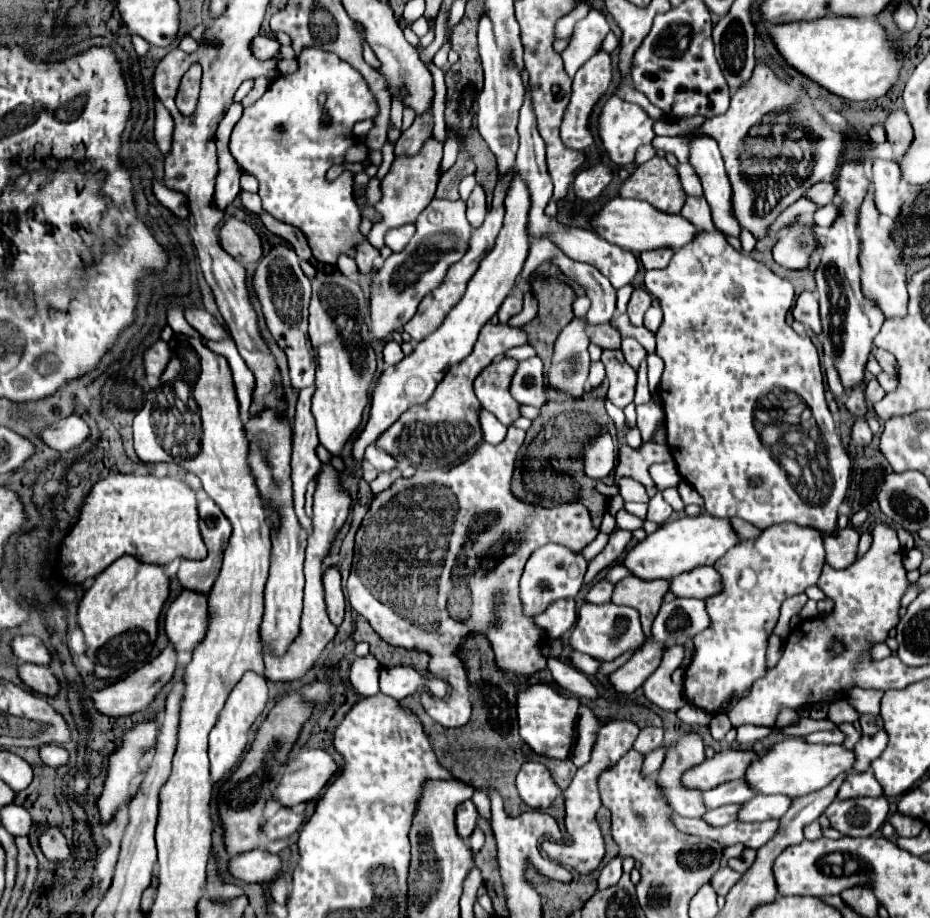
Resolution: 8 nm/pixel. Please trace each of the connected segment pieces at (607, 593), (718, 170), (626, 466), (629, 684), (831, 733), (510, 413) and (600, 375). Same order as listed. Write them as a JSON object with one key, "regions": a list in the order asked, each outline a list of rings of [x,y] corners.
{"regions":[[[[600,580],[600,582],[592,584],[588,594],[586,594],[586,602],[590,602],[590,604],[606,604],[606,602],[610,602],[612,586],[614,584],[610,584],[606,580]]],[[[696,130],[692,132],[686,132],[682,136],[690,136],[690,142],[688,142],[688,150],[690,150],[690,166],[694,168],[694,172],[698,174],[700,182],[702,182],[702,188],[704,188],[704,198],[708,200],[710,204],[710,210],[712,210],[712,222],[718,230],[722,230],[724,234],[728,236],[734,236],[734,238],[740,238],[740,222],[736,220],[734,216],[734,210],[732,210],[732,186],[730,186],[730,180],[728,180],[728,174],[726,174],[726,168],[724,168],[724,160],[722,160],[722,154],[718,150],[718,144],[714,138],[706,136],[706,134],[696,134]]],[[[622,444],[614,476],[616,476],[616,480],[620,480],[624,476],[634,478],[636,482],[640,482],[646,488],[648,496],[654,496],[656,486],[648,474],[648,468],[654,462],[670,462],[670,460],[672,460],[672,454],[666,444],[642,444],[638,450],[630,448],[628,444]]],[[[632,656],[626,664],[608,676],[608,682],[618,694],[632,694],[658,668],[658,664],[660,660],[634,660]]],[[[838,728],[834,730],[820,730],[806,736],[806,742],[810,744],[840,744],[844,740],[844,734],[840,734]]],[[[504,358],[486,366],[474,380],[474,392],[482,408],[492,412],[506,426],[518,418],[518,402],[508,392],[514,368],[516,360]]],[[[592,362],[590,364],[590,378],[588,378],[588,390],[594,390],[602,384],[604,380],[604,364],[602,362]]]]}

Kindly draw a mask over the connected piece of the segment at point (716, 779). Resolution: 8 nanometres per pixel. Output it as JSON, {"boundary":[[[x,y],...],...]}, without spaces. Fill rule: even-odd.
{"boundary":[[[752,750],[718,752],[712,758],[706,758],[702,764],[688,768],[680,778],[682,786],[688,790],[712,790],[718,784],[738,780],[754,756],[756,754]]]}

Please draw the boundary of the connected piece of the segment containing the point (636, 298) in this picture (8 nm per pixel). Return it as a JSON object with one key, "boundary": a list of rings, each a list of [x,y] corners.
{"boundary":[[[636,288],[630,302],[628,302],[628,318],[632,326],[642,326],[644,324],[644,314],[652,304],[652,296],[644,288]]]}

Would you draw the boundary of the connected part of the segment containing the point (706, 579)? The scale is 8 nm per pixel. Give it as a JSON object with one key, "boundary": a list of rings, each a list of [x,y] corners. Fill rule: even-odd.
{"boundary":[[[696,566],[690,572],[682,572],[670,582],[670,592],[678,598],[698,598],[706,600],[708,596],[722,590],[720,574],[712,566]]]}

